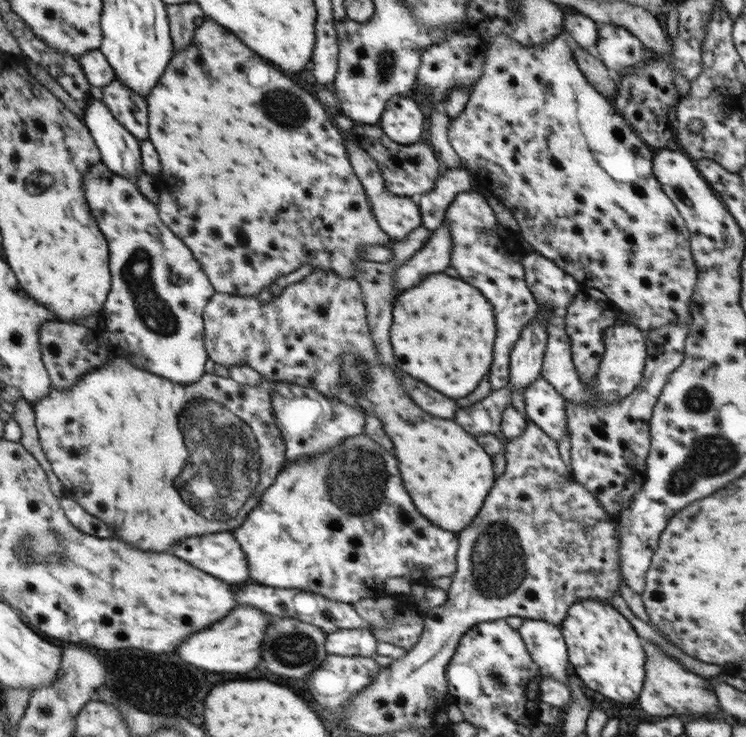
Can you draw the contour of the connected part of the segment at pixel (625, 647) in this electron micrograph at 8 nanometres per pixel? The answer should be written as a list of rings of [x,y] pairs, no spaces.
[[[579,600],[562,622],[567,652],[575,674],[582,684],[602,696],[630,704],[639,698],[646,682],[646,647],[630,622],[604,600]]]

